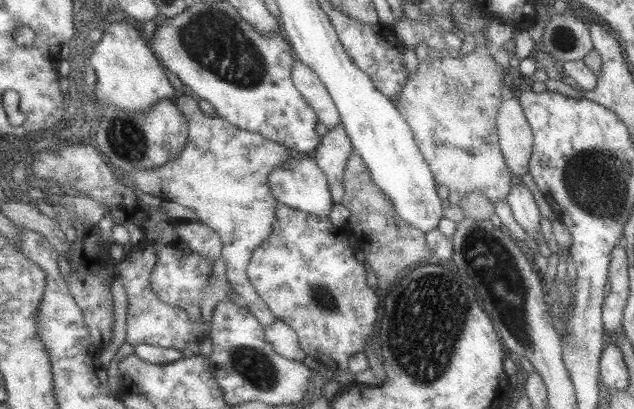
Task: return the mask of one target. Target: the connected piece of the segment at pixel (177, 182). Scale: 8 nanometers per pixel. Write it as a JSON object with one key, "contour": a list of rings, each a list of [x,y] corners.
{"contour":[[[183,94],[175,103],[190,124],[190,139],[185,150],[167,166],[133,171],[126,180],[142,192],[193,209],[197,220],[219,232],[225,246],[222,256],[227,260],[228,279],[235,290],[245,298],[251,314],[261,321],[275,350],[291,360],[305,362],[308,354],[301,346],[297,331],[274,315],[248,275],[255,249],[270,238],[277,221],[279,202],[271,190],[270,174],[299,153],[258,132],[243,130],[221,116],[208,115],[191,95]]]}

